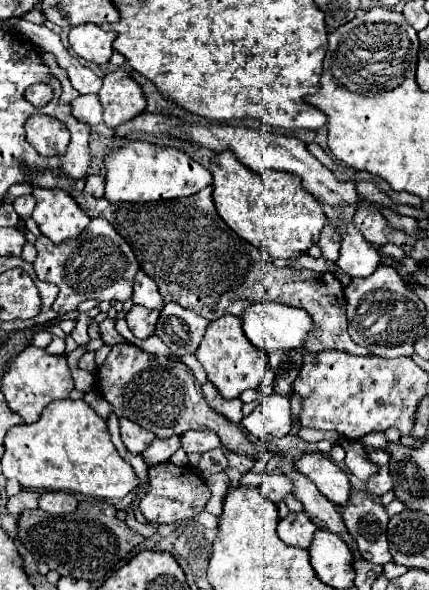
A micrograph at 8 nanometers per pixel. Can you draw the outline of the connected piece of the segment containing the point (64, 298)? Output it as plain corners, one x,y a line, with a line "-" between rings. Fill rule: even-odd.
92,218
88,228
80,236
62,244
54,244
46,236
40,236
36,250
36,276
44,282
54,282
60,288
58,298
52,306
58,314
72,312
80,302
86,300
126,302
132,296
132,278
140,270
140,264
126,240
116,234
112,224
108,224
104,218

